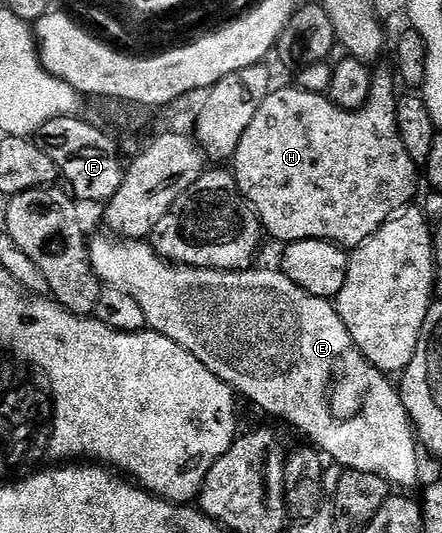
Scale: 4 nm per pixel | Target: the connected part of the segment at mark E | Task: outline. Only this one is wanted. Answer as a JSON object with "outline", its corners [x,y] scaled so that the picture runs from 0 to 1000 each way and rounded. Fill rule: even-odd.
{"outline":[[[247,437],[229,439],[215,448],[210,443],[199,456],[204,495],[217,512],[222,529],[242,538],[271,542],[271,550],[290,550],[290,557],[305,561],[314,568],[317,580],[326,580],[326,595],[337,619],[362,625],[371,632],[398,640],[398,647],[425,655],[425,662],[434,662],[434,670],[443,670],[443,677],[452,677],[482,704],[498,707],[498,715],[507,715],[529,728],[550,750],[554,750],[552,747],[568,749],[588,769],[604,771],[606,777],[622,779],[624,784],[640,786],[647,794],[658,794],[679,814],[695,816],[704,824],[695,826],[740,863],[758,861],[769,872],[767,878],[855,891],[900,917],[928,917],[919,914],[943,910],[946,897],[955,891],[955,861],[946,856],[950,833],[937,795],[930,794],[923,775],[914,767],[914,752],[903,728],[894,720],[889,726],[882,720],[889,717],[867,698],[853,696],[824,670],[824,662],[814,662],[805,640],[796,640],[796,625],[787,625],[778,602],[769,602],[765,578],[749,563],[706,557],[695,546],[670,537],[649,516],[640,516],[629,505],[620,505],[620,508],[575,508],[577,505],[482,508],[468,501],[419,501],[414,493],[389,493],[382,486],[360,478],[337,454],[317,448],[271,448]]]}

